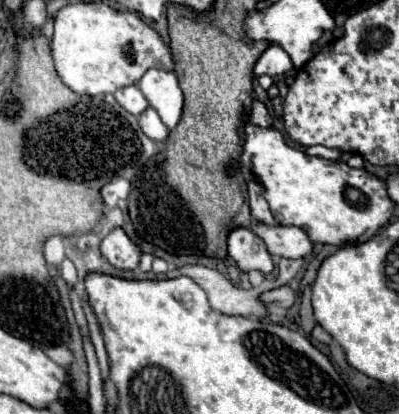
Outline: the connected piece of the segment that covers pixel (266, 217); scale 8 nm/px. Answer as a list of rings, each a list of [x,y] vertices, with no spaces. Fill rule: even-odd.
[[[249,180],[247,188],[249,188],[249,204],[251,204],[253,220],[261,220],[261,222],[267,222],[267,224],[277,224],[277,220],[273,218],[273,214],[269,210],[269,204],[263,196],[261,184],[257,180]]]

